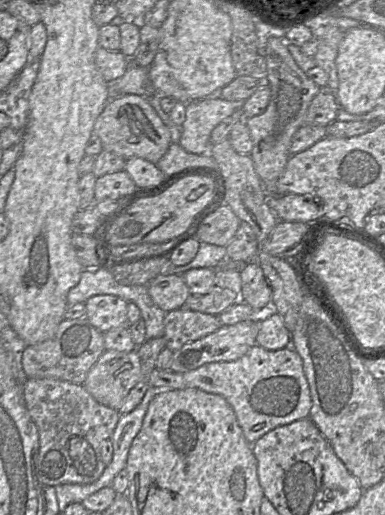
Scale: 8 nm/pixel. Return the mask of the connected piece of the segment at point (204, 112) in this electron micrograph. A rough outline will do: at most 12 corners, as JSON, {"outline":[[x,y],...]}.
{"outline":[[219,96],[186,103],[179,144],[210,154],[214,128],[244,100]]}

